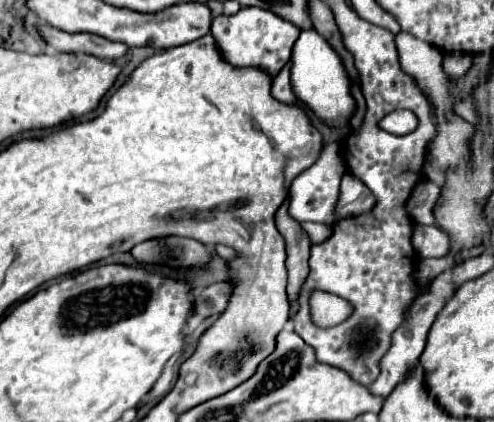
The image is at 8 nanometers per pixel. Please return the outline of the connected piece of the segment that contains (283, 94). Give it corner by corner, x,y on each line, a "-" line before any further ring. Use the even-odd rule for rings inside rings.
286,64
282,68
282,72
274,78
274,82
272,82
272,96
278,102
284,102
284,104
296,104
296,98
294,98
292,88
290,88
290,64

